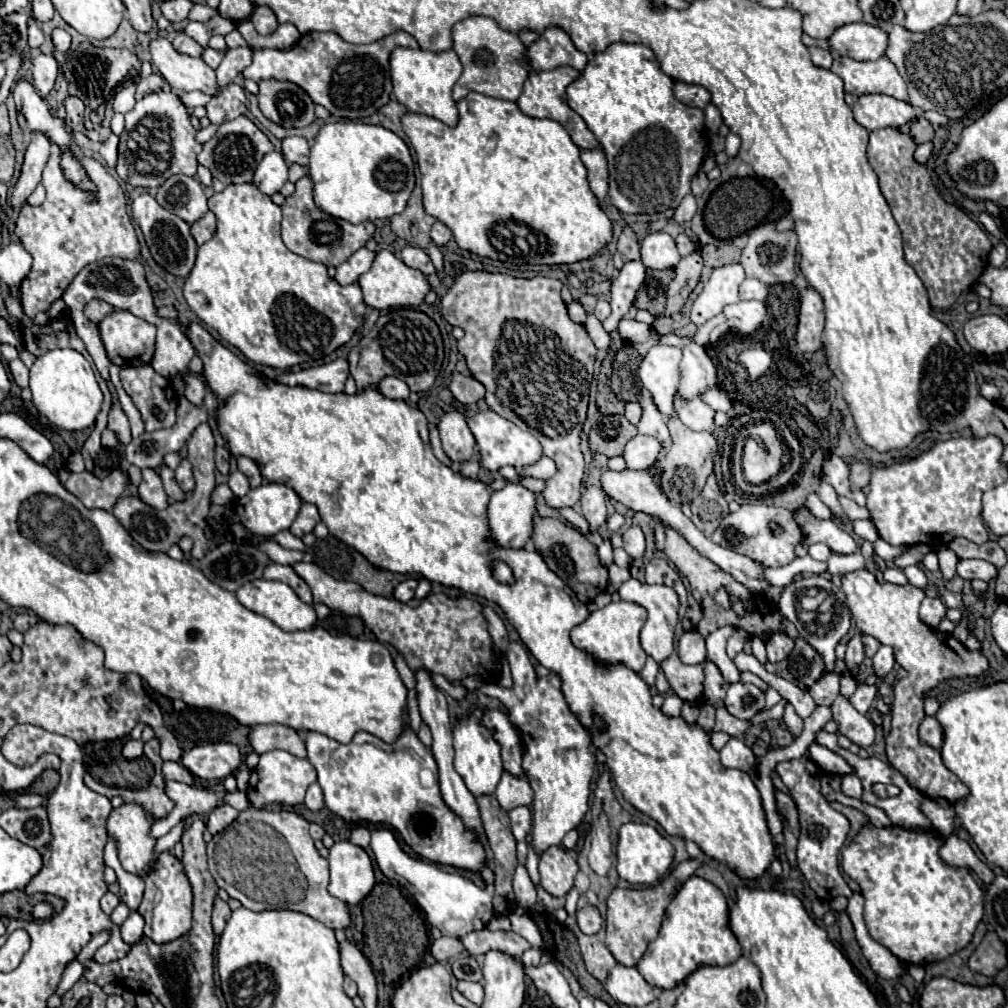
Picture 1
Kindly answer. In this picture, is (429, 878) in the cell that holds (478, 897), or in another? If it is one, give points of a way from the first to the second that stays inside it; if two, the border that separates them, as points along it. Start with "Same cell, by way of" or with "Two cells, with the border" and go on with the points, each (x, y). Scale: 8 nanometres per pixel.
Same cell, by way of (454, 884)

